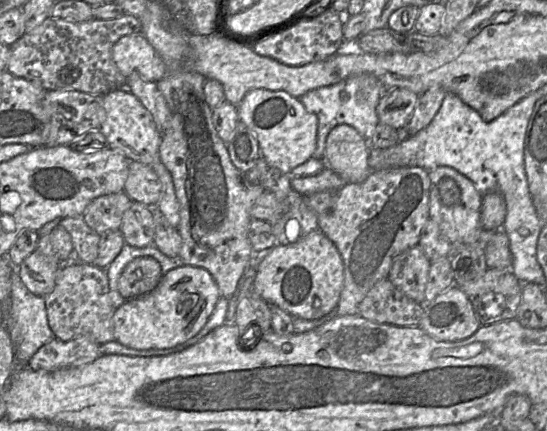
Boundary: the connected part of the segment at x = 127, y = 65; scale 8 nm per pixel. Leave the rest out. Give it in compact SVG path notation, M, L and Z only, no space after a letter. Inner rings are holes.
M142 34L121 37L112 46L111 53L125 77L137 73L144 80L157 82L168 73L163 59Z

